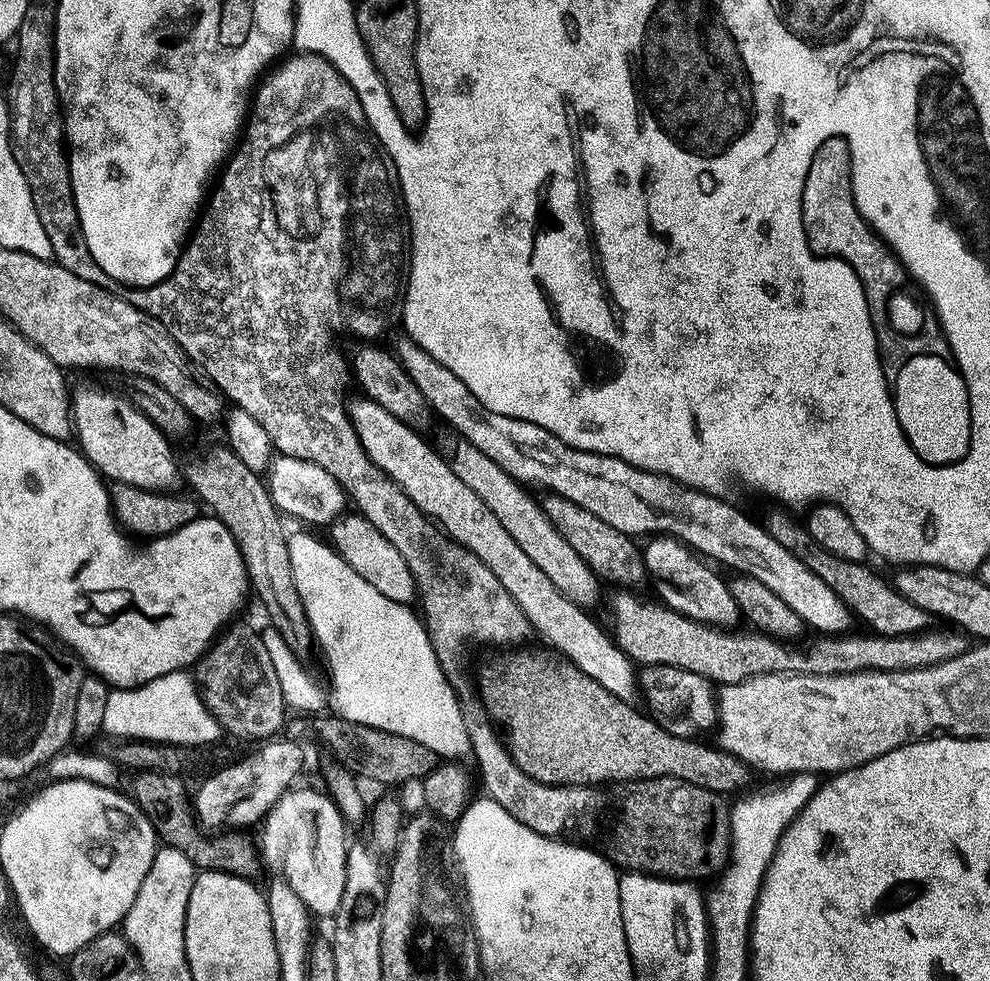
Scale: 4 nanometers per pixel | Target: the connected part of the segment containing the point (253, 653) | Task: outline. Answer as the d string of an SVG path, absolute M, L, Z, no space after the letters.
M229 627L195 665L194 679L204 698L204 705L211 710L227 735L229 732L240 740L268 742L285 731L283 692L268 647L261 637L256 637L248 628L236 627Z

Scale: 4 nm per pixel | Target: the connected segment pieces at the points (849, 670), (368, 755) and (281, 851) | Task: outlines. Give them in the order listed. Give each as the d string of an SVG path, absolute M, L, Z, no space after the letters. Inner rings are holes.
M632 590L617 591L617 596L612 600L612 628L617 648L621 648L628 655L628 659L633 665L643 666L644 668L661 668L662 666L670 666L671 668L681 668L687 672L693 672L699 676L705 676L707 680L711 680L713 685L723 686L725 684L741 684L747 680L753 680L756 676L778 676L781 674L795 674L798 676L853 676L856 672L913 672L919 668L933 668L939 664L950 662L954 658L958 658L966 654L970 650L970 640L967 635L961 634L959 631L950 630L952 632L936 632L937 630L929 630L922 632L918 636L856 636L857 634L841 634L838 636L821 635L820 640L813 642L812 647L803 652L802 649L796 648L800 646L789 646L785 641L776 639L775 636L765 636L763 634L751 634L752 636L735 636L737 633L732 630L721 630L718 628L709 628L706 624L699 624L690 618L686 618L682 614L678 614L673 608L665 606L663 603L647 604L644 600L636 597L637 593Z
M336 714L320 716L314 730L321 742L339 759L339 765L380 784L406 784L429 776L438 767L438 757L426 746L415 744L410 738L399 737L372 727L352 723Z
M299 788L289 789L281 796L265 815L264 830L262 832L263 855L278 864L284 864L285 883L296 892L306 905L315 914L320 914L328 920L337 916L344 896L347 876L348 876L348 849L349 843L346 842L348 836L348 824L338 810L331 796L323 791L298 790ZM310 816L314 816L314 828L316 830L316 850L310 850Z

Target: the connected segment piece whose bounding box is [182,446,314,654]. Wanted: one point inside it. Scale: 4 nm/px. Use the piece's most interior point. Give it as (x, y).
(239, 498)

